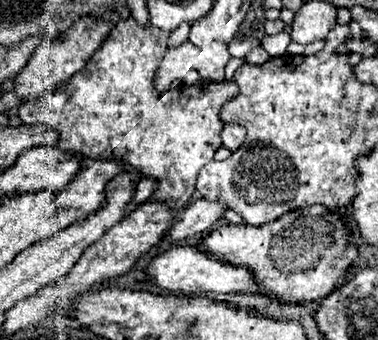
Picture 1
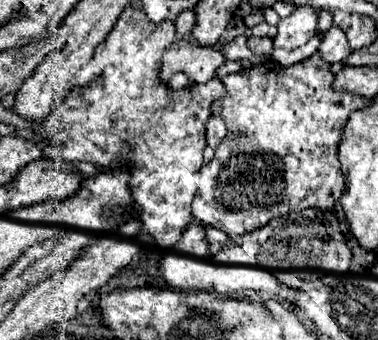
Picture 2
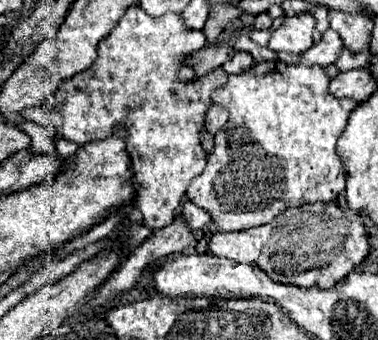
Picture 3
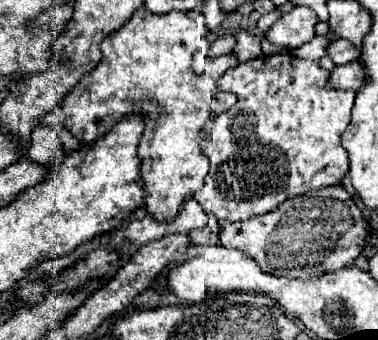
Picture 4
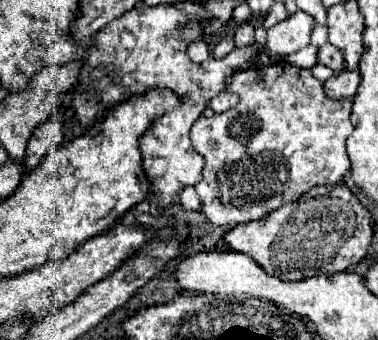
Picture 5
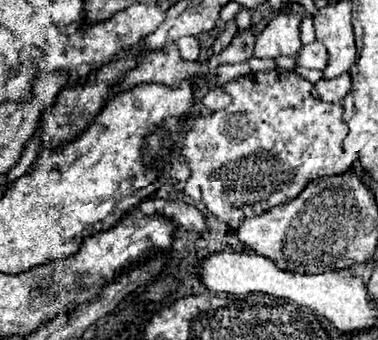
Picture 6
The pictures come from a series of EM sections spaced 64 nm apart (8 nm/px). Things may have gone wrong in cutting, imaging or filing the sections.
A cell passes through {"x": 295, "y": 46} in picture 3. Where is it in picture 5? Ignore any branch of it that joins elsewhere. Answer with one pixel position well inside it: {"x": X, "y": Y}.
{"x": 295, "y": 33}

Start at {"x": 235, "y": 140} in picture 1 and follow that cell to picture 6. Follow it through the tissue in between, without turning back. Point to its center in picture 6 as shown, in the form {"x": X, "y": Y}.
{"x": 217, "y": 100}

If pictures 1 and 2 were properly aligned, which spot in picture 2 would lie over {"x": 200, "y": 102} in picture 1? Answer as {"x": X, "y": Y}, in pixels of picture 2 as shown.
{"x": 187, "y": 111}

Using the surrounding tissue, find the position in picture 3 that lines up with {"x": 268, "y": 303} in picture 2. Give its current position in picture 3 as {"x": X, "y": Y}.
{"x": 265, "y": 306}

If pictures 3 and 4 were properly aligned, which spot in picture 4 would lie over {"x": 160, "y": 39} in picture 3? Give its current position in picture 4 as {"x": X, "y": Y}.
{"x": 166, "y": 42}

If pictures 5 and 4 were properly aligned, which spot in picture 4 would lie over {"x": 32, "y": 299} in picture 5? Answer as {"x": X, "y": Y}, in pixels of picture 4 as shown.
{"x": 33, "y": 305}

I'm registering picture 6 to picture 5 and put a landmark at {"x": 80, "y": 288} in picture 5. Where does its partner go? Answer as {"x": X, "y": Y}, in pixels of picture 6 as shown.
{"x": 86, "y": 286}

